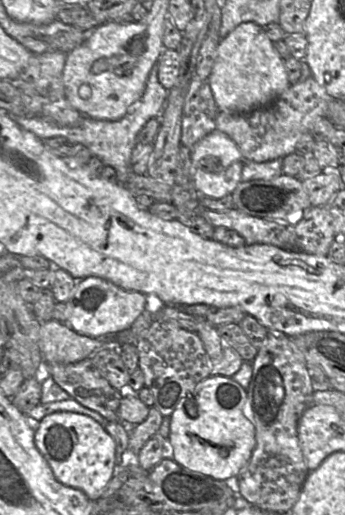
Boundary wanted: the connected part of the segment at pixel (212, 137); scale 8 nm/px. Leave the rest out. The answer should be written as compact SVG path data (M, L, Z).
M214 129L191 149L191 175L201 196L221 198L231 194L241 182L243 156L236 143L225 133Z

